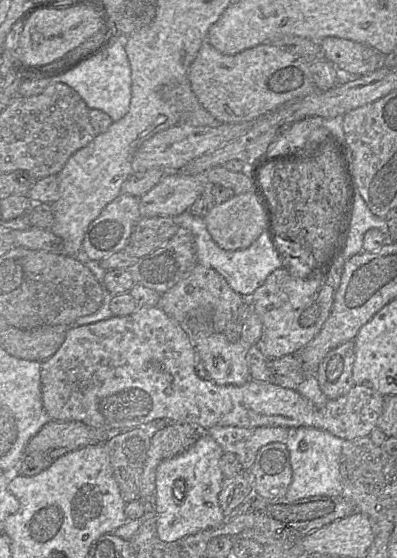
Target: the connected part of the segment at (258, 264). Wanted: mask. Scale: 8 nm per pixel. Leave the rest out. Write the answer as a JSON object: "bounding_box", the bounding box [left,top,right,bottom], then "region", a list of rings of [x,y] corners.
{"bounding_box":[171,211,283,298],"region":[[[189,211],[171,218],[174,219],[180,231],[188,231],[192,234],[197,263],[206,268],[215,270],[226,280],[233,291],[245,298],[250,298],[273,271],[283,266],[267,227],[248,248],[227,251],[220,248],[213,241],[203,218],[193,216]]]}

